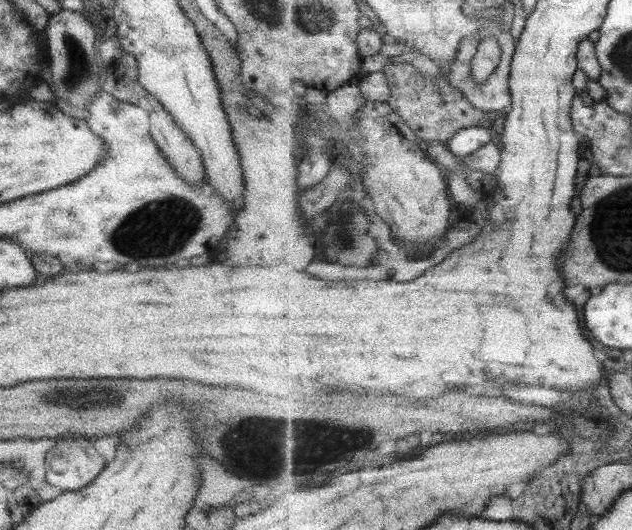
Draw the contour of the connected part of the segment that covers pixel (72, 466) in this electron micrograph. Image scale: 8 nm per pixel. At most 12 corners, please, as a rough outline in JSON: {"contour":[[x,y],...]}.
{"contour":[[93,438],[57,439],[49,460],[65,471],[49,468],[46,481],[63,492],[89,485],[107,463]]}

